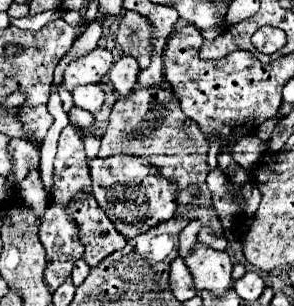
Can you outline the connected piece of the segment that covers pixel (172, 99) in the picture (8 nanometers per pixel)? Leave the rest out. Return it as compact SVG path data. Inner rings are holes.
M163 81L151 89L137 85L129 97L117 95L117 101L111 107L109 125L101 137L99 157L111 157L111 153L131 153L141 155L151 161L151 165L159 167L165 177L179 181L179 209L183 213L183 205L191 201L201 201L201 205L211 203L211 193L205 185L207 169L207 151L209 143L205 141L203 133L195 125L195 121L187 119L181 111L181 101L175 95L173 87ZM191 187L199 187L199 195L191 193Z

